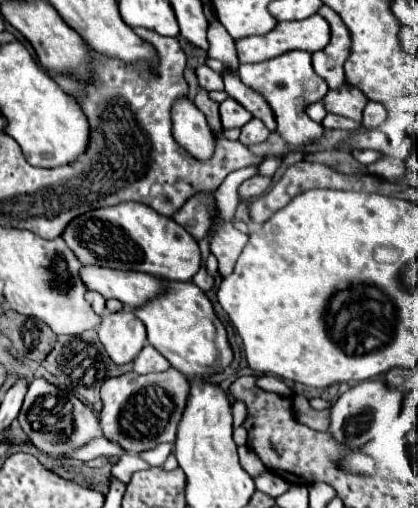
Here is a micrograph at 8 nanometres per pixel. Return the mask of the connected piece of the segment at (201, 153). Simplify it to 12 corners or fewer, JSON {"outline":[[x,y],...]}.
{"outline":[[188,98],[172,108],[176,142],[208,162],[216,136]]}

